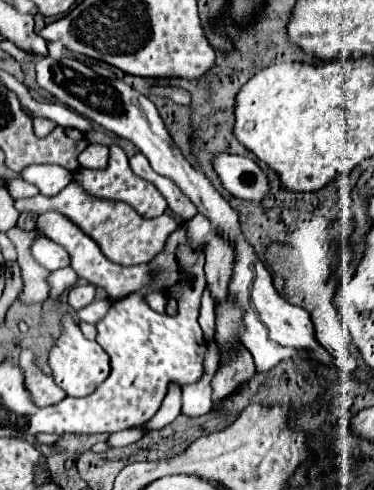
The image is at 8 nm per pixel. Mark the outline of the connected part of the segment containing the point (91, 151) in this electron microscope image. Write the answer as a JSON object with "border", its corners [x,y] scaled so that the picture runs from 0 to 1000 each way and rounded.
{"border":[[[238,296],[217,316],[211,333],[233,345],[281,345],[291,329],[291,300],[281,296]]]}

